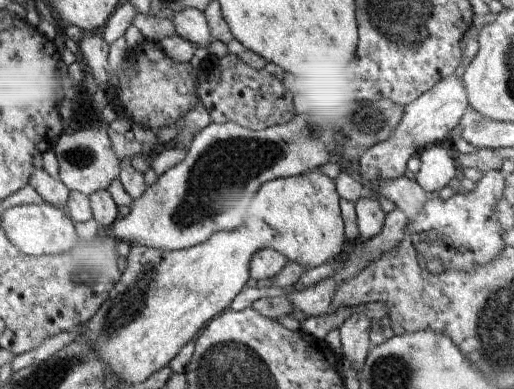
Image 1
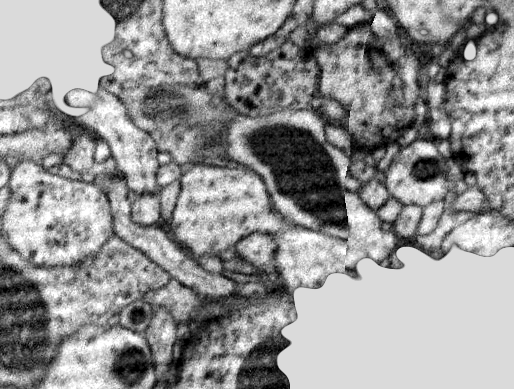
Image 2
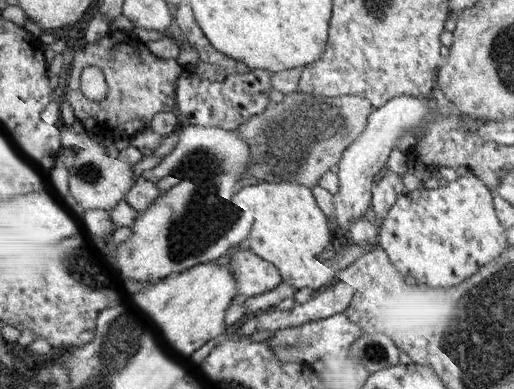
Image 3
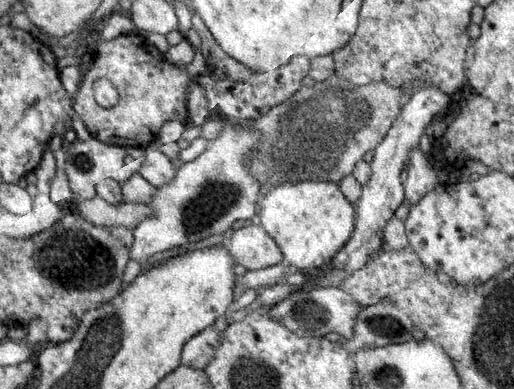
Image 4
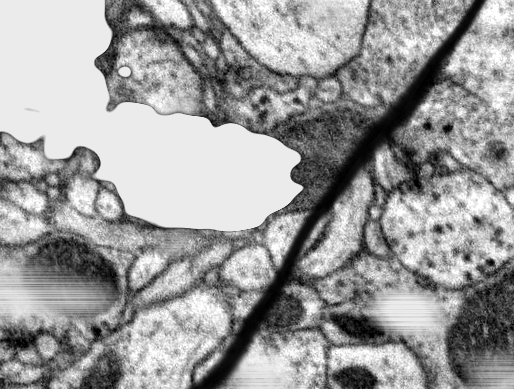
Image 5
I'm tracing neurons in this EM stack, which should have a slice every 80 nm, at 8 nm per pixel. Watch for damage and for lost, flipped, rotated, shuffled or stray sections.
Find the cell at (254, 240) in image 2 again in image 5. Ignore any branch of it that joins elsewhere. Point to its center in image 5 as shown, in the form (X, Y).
(252, 268)

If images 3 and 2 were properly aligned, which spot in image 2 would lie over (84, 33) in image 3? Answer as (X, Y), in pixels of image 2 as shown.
(404, 46)

